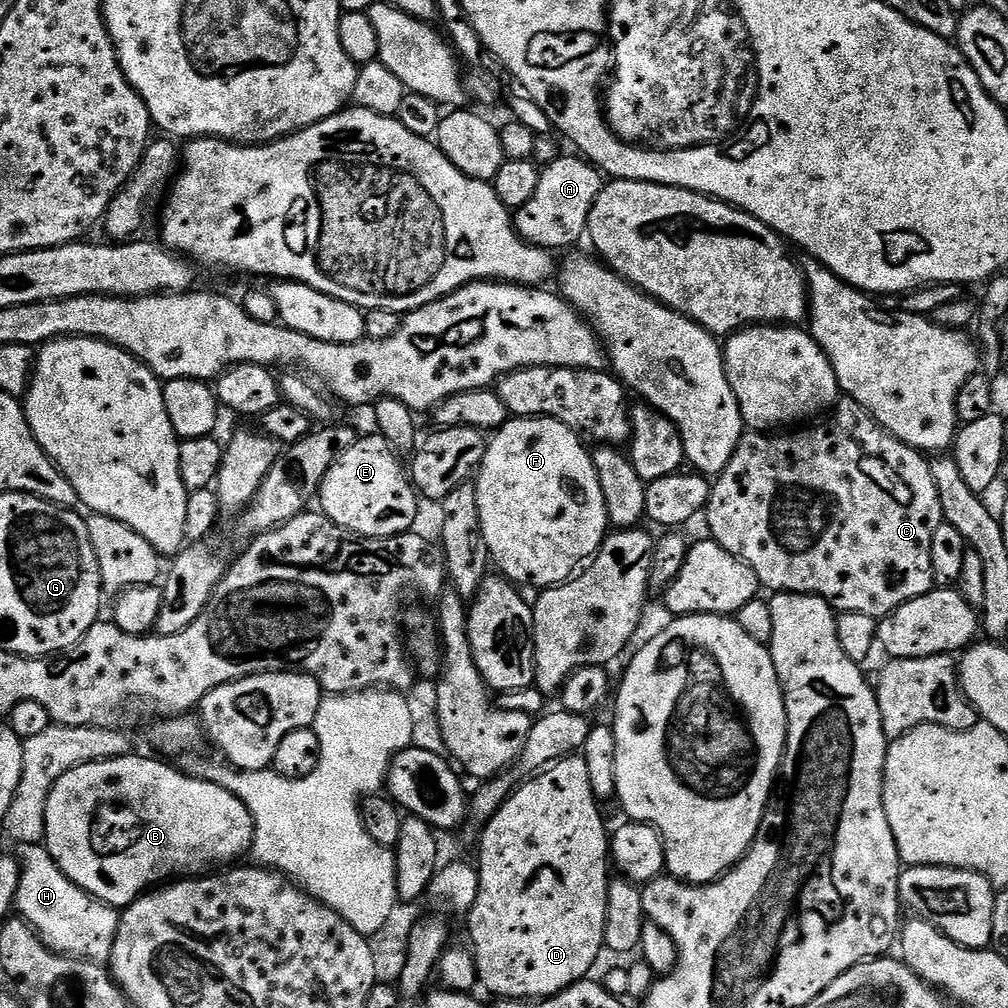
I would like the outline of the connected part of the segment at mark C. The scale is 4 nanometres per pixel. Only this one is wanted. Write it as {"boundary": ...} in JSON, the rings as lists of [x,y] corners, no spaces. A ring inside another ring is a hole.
{"boundary":[[[841,399],[828,418],[825,424],[808,428],[805,432],[789,431],[792,432],[789,436],[765,434],[755,430],[745,431],[734,450],[734,458],[730,458],[726,470],[722,470],[720,475],[715,477],[708,493],[706,517],[708,516],[708,528],[712,531],[709,533],[711,539],[717,540],[726,550],[730,550],[730,554],[746,562],[746,566],[754,570],[761,585],[767,591],[769,588],[769,593],[797,592],[821,596],[837,613],[870,614],[877,618],[891,616],[903,604],[931,592],[934,587],[930,566],[930,542],[934,542],[934,530],[938,530],[938,526],[944,523],[944,515],[942,502],[938,498],[938,486],[934,486],[932,466],[916,449],[891,436],[867,410],[858,406],[858,402]]]}

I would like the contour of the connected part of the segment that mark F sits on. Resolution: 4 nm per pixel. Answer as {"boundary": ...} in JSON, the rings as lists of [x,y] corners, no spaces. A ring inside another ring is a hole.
{"boundary":[[[549,416],[512,418],[501,428],[496,429],[494,435],[488,440],[488,449],[474,477],[474,483],[478,494],[478,514],[482,518],[482,534],[486,538],[491,563],[495,567],[497,564],[501,568],[497,569],[517,586],[529,584],[530,587],[536,588],[535,590],[543,590],[553,588],[556,584],[563,584],[565,580],[571,580],[573,576],[577,575],[581,566],[587,565],[591,561],[601,544],[604,543],[605,536],[609,535],[610,525],[606,510],[606,498],[602,494],[602,482],[598,482],[598,474],[592,461],[592,452],[576,433],[570,431],[562,422]]]}

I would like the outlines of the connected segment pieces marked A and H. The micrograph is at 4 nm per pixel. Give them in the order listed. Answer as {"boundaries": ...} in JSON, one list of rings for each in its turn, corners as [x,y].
{"boundaries":[[[[562,154],[554,162],[543,165],[534,198],[530,198],[526,206],[515,209],[516,235],[534,248],[572,250],[580,239],[585,239],[594,198],[598,198],[606,180],[595,164],[589,164],[579,155],[571,155]]],[[[44,844],[19,845],[18,859],[20,862],[20,885],[14,908],[19,919],[35,928],[36,933],[40,935],[40,939],[51,952],[58,952],[61,956],[74,956],[78,960],[111,961],[114,938],[120,925],[120,912],[112,905],[102,903],[86,890],[79,888],[54,862],[54,858],[48,853]]]]}

